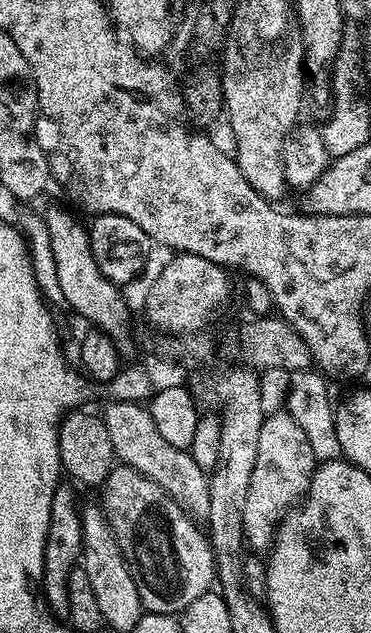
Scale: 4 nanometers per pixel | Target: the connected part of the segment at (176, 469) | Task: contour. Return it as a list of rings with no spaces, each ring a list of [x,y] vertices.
[[[113,400],[107,404],[102,410],[102,416],[106,431],[110,431],[110,443],[116,452],[116,461],[121,465],[129,465],[134,471],[146,475],[146,479],[158,483],[189,517],[207,518],[210,511],[210,477],[205,469],[194,463],[191,452],[170,447],[170,443],[162,439],[150,411],[143,404]]]

